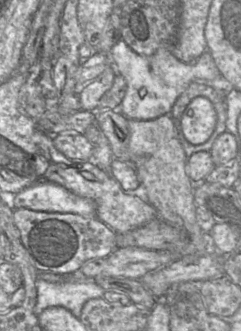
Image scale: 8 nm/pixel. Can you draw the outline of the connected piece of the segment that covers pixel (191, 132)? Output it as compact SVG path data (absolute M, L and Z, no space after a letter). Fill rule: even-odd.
M205 97L194 98L185 108L180 123L189 143L200 145L207 142L217 124L217 114L212 102Z

